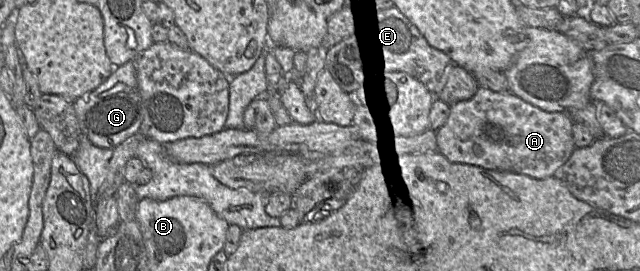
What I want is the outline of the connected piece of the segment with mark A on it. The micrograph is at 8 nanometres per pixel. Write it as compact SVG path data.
M479 87L478 91L471 99L457 102L454 105L450 105L450 107L451 107L450 113L447 121L441 128L436 130L435 132L437 137L437 148L438 148L437 151L443 154L451 162L480 166L488 170L525 174L537 179L544 179L551 176L557 176L560 167L563 166L568 161L573 151L576 149L572 136L572 127L574 122L569 114L563 112L544 111L524 101L523 99L511 93L510 91L493 92L487 88Z

